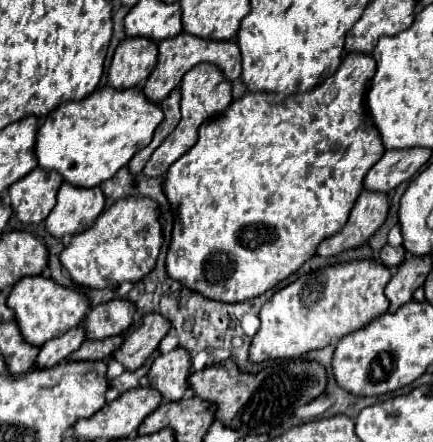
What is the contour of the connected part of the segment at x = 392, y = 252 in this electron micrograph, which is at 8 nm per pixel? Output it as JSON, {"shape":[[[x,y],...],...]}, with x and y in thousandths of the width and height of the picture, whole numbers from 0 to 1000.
{"shape":[[[889,552],[885,566],[875,570],[875,588],[880,588],[889,602],[912,606],[917,597],[926,597],[926,588],[935,588],[935,561],[931,561],[931,557],[908,561],[908,557]]]}

